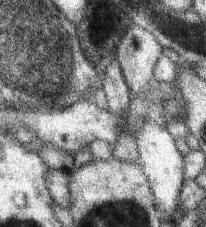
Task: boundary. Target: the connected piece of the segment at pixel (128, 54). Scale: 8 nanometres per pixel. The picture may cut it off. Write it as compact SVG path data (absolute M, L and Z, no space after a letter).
M133 24L121 39L116 56L122 63L134 96L153 91L155 69L164 56L164 45L154 33Z

